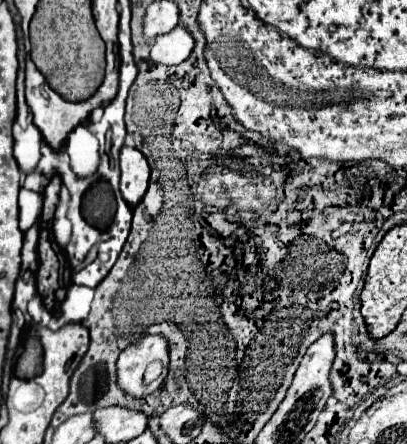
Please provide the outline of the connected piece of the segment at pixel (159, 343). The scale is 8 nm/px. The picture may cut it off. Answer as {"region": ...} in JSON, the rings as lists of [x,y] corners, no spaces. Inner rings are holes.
{"region":[[[147,334],[141,340],[137,340],[135,344],[127,346],[117,360],[117,382],[121,386],[121,390],[125,390],[127,394],[135,396],[135,398],[143,398],[151,392],[155,392],[163,380],[165,374],[168,374],[169,366],[169,342],[165,336],[159,334]],[[159,360],[162,364],[162,372],[157,380],[153,382],[145,382],[143,374],[147,364]]]}

